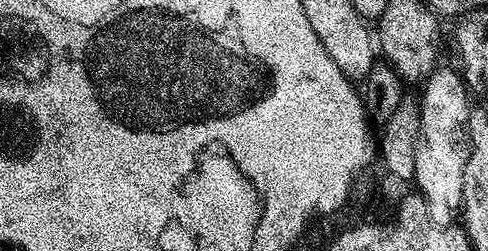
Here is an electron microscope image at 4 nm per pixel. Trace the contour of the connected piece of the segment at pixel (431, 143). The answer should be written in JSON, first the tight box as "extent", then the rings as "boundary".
{"extent":[413,69,471,226],"boundary":[[[436,69],[426,80],[420,98],[420,135],[418,149],[416,149],[415,173],[413,177],[417,192],[425,201],[425,216],[433,226],[451,226],[461,214],[463,201],[464,166],[470,152],[469,121],[471,106],[468,105],[467,88],[457,70]]]}

